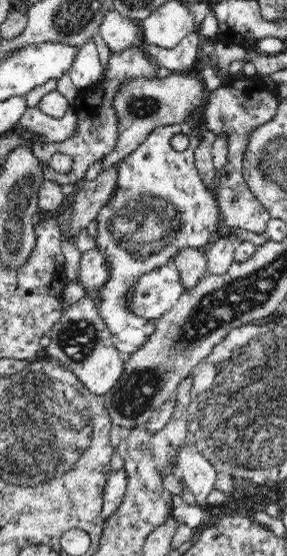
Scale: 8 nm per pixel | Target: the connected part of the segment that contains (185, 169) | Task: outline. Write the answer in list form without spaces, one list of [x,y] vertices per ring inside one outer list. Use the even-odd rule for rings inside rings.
[[[183,122],[161,126],[147,135],[145,142],[137,150],[119,162],[118,186],[97,216],[99,230],[96,236],[96,248],[103,251],[107,257],[110,278],[97,291],[99,296],[96,293],[95,298],[99,313],[111,331],[111,340],[124,357],[135,352],[148,339],[148,336],[151,336],[156,325],[156,319],[147,320],[129,310],[128,297],[135,290],[139,278],[143,276],[144,272],[155,270],[167,264],[181,249],[189,247],[204,249],[210,244],[211,236],[217,230],[217,224],[221,218],[217,203],[215,203],[215,196],[206,188],[194,162],[195,148],[199,146],[200,139],[197,135],[194,137],[190,135],[192,129],[192,122]],[[179,132],[189,135],[189,148],[183,152],[175,150],[171,142],[171,138]]]

